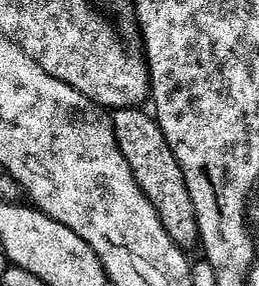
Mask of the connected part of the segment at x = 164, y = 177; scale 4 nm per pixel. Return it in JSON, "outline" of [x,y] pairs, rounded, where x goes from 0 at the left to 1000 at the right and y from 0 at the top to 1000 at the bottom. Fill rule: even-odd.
{"outline":[[[494,374],[483,388],[444,392],[440,427],[448,469],[463,493],[463,514],[486,531],[514,587],[556,594],[552,622],[587,626],[583,664],[622,682],[641,706],[664,710],[664,724],[629,727],[625,762],[656,797],[660,818],[699,846],[757,836],[764,822],[764,783],[749,748],[749,710],[726,696],[726,668],[710,657],[710,612],[695,601],[695,570],[680,559],[668,517],[633,476],[633,455],[602,427],[583,399],[552,402],[541,388]]]}

